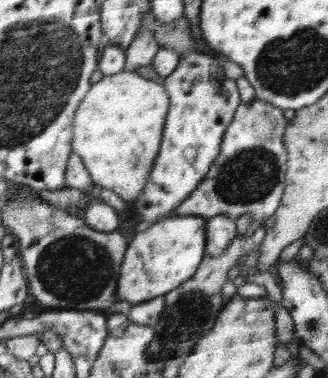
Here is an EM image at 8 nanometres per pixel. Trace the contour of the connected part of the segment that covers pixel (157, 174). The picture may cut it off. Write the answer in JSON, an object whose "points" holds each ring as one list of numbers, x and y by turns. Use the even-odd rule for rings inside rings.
{"points":[[187,51,180,56,178,66,162,82,163,87,170,94,171,100,170,113,167,116,166,127,163,129,162,147,159,149,158,159,155,161,155,166,152,167,151,177,147,181,142,195,134,200,141,228,171,216,170,212,174,208,178,208,196,190,198,184,210,171,214,160,220,155,226,130,242,103,236,87,236,80,226,77,218,58,196,51]]}

